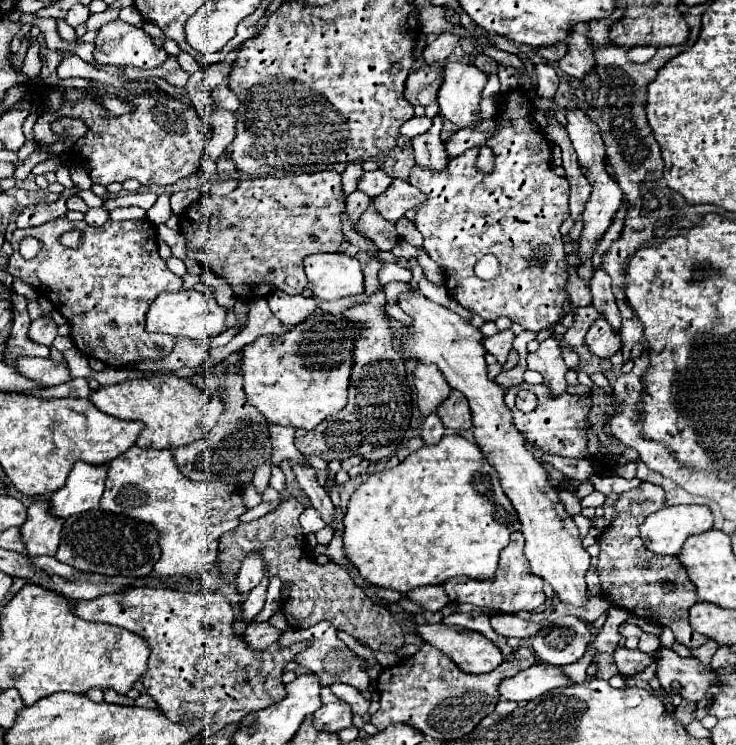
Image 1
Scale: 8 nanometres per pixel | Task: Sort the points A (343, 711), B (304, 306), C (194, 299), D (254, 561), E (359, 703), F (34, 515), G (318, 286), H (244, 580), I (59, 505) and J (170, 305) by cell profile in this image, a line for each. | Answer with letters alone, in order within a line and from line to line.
A
B
C J
D H
E
F
G
I

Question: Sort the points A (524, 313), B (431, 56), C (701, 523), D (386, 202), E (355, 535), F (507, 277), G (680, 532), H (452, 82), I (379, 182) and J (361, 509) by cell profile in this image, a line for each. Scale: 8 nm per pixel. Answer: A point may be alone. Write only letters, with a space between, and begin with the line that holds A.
A F
B
C G
D
E J
H
I

